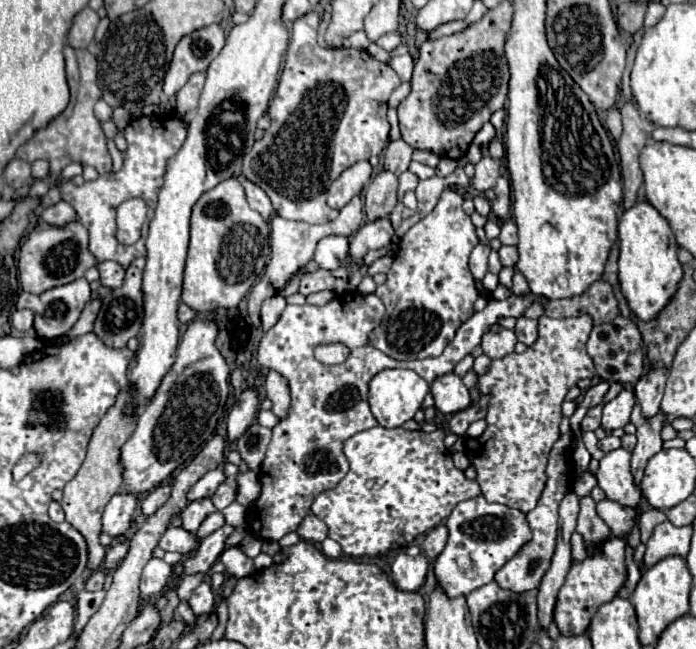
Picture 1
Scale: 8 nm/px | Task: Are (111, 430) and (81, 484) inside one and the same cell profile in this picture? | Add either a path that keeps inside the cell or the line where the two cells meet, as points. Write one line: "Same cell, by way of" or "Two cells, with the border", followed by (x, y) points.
Same cell, by way of (94, 457)

